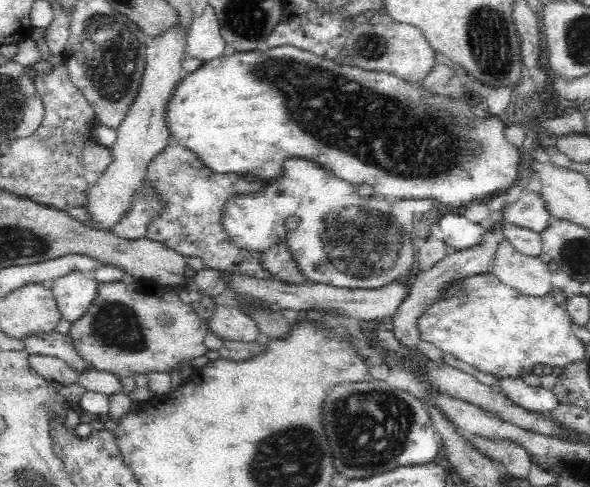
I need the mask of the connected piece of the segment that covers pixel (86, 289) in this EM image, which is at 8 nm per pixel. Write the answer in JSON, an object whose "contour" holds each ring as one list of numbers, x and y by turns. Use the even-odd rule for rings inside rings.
{"contour":[[81,271,70,272,53,281,51,291,56,300,56,306,61,318,71,324,90,308,96,296,96,279,88,279]]}

